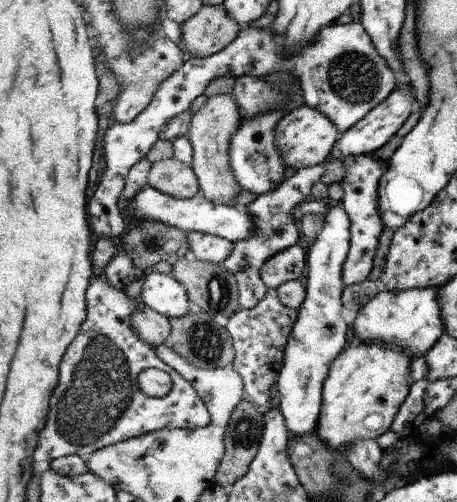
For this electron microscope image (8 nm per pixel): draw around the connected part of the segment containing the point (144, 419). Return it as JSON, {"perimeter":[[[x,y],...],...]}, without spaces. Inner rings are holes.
{"perimeter":[[[97,273],[94,281],[90,283],[90,299],[88,300],[89,317],[86,318],[86,327],[82,327],[82,335],[78,335],[78,339],[74,341],[74,347],[70,347],[70,355],[66,355],[66,363],[62,365],[62,383],[52,399],[50,421],[46,425],[46,431],[42,433],[42,443],[36,451],[36,459],[56,461],[60,457],[69,455],[87,458],[103,447],[125,442],[127,439],[134,439],[152,431],[170,428],[196,430],[208,426],[212,416],[193,384],[180,372],[174,371],[174,368],[157,354],[157,350],[152,345],[142,341],[132,331],[130,317],[134,311],[144,309],[145,303],[130,299],[125,291],[118,291],[118,288],[111,285],[101,273]],[[148,368],[161,369],[170,375],[171,388],[164,397],[146,397],[140,391],[138,375]]]}

